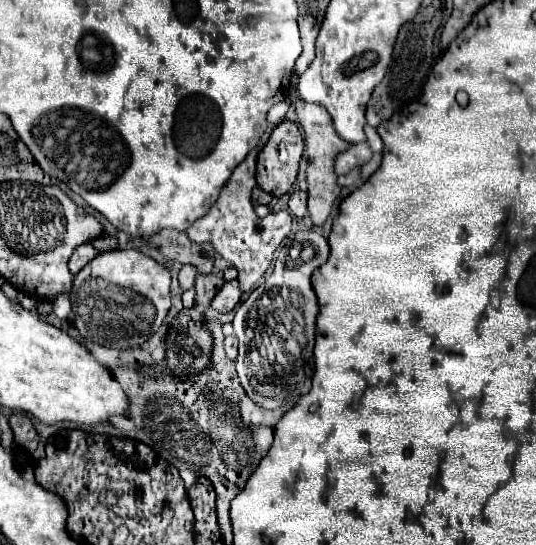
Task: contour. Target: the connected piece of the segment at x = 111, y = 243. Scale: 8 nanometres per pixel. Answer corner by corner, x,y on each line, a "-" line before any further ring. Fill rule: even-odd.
101,235
99,239
91,241
93,247
97,247
99,251
111,251
111,249
117,249
117,239
113,235

